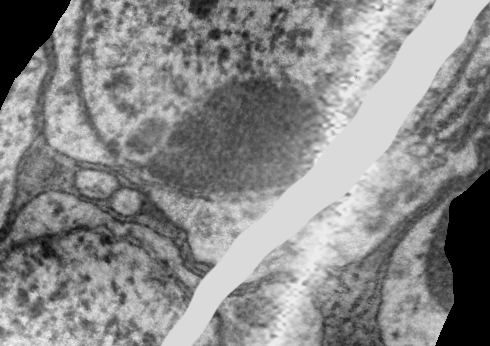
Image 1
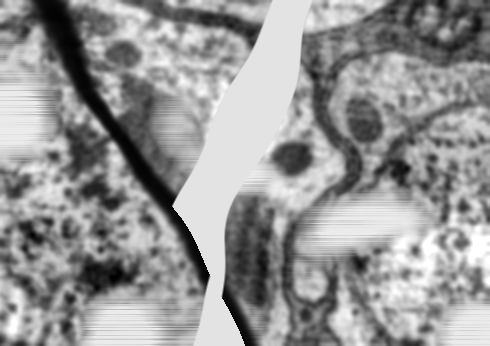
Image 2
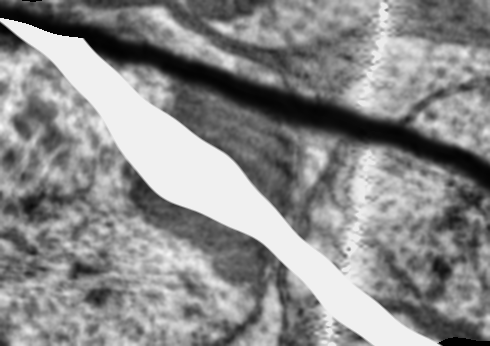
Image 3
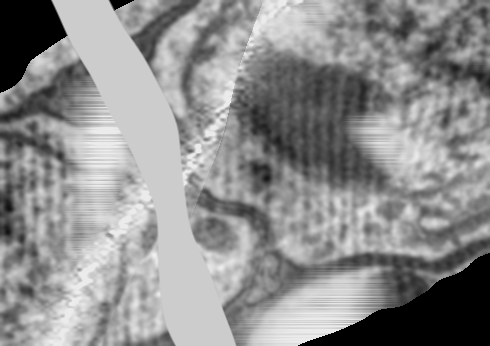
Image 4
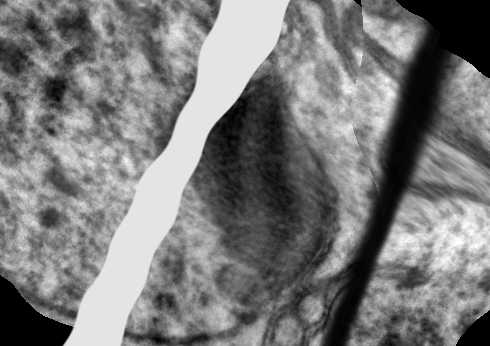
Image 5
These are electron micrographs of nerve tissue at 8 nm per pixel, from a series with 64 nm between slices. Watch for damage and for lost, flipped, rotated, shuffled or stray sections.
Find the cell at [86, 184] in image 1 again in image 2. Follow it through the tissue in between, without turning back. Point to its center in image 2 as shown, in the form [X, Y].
[310, 283]

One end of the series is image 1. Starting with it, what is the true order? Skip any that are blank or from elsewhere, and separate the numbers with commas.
1, 5, 3, 4, 2

